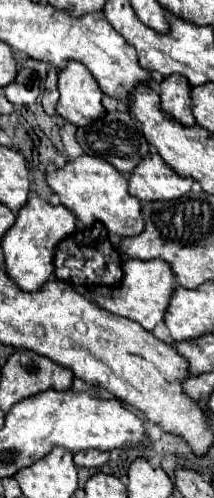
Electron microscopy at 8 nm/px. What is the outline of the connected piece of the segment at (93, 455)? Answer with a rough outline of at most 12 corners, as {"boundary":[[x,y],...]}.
{"boundary":[[98,450],[74,454],[80,468],[98,468],[106,464],[110,454]]}

